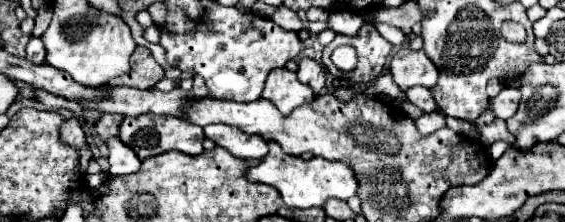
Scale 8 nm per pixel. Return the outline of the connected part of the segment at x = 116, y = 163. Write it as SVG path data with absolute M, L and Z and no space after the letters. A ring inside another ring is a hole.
M113 138L109 144L109 172L113 176L119 176L119 174L131 174L131 172L137 172L141 168L141 160L137 158L137 154L125 146L119 138Z

